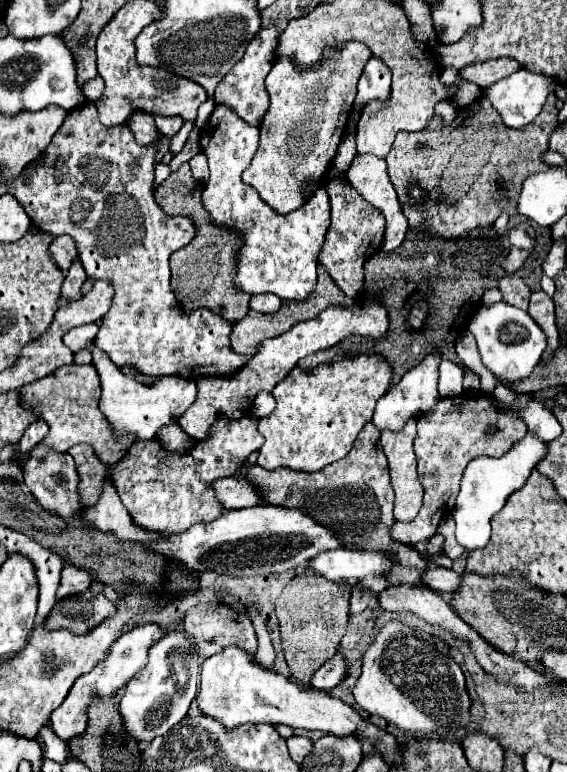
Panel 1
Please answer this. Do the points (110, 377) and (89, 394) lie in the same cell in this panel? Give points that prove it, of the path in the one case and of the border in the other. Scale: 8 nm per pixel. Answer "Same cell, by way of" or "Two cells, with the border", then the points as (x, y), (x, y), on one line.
Two cells, with the border (92, 365), (97, 369), (101, 379), (102, 393), (99, 408), (105, 415), (112, 433), (116, 437), (133, 437), (133, 443)

